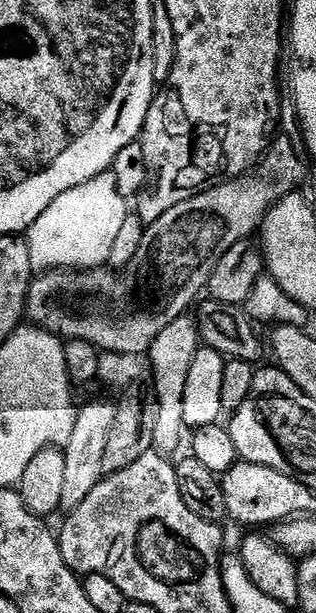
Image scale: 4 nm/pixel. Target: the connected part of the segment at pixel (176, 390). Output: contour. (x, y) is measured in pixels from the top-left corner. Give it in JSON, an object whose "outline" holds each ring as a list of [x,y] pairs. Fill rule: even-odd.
{"outline":[[[183,316],[172,320],[172,324],[168,324],[164,332],[160,332],[148,351],[150,366],[154,369],[152,383],[156,403],[152,410],[155,418],[153,449],[159,454],[174,456],[184,446],[182,433],[187,433],[188,430],[184,424],[184,384],[188,384],[188,368],[192,368],[192,360],[196,360],[199,349],[198,323],[193,317]]]}

